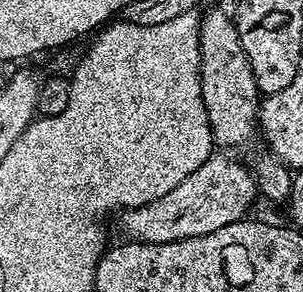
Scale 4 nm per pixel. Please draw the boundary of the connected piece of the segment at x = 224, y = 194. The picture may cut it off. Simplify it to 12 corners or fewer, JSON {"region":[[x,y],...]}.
{"region":[[211,154],[172,193],[121,212],[136,243],[216,233],[256,199],[251,168]]}

